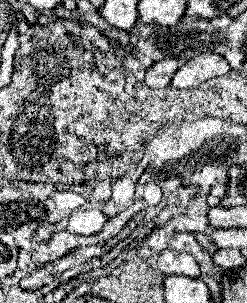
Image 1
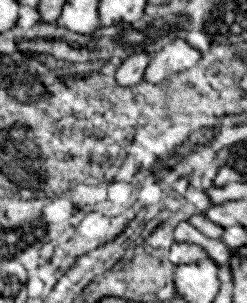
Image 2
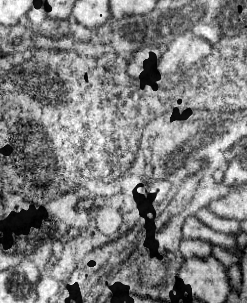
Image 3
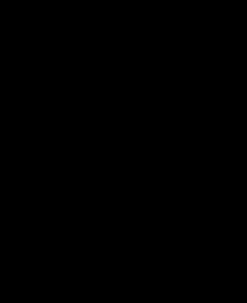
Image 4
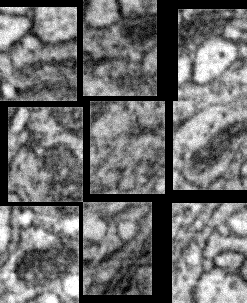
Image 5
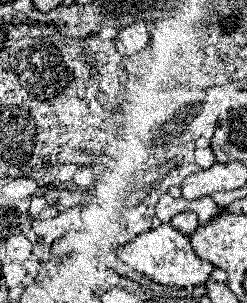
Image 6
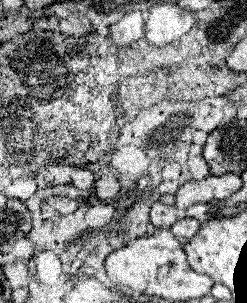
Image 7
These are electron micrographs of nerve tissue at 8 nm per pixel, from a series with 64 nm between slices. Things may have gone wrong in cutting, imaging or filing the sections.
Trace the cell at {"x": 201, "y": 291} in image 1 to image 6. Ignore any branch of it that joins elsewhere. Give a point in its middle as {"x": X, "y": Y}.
{"x": 164, "y": 256}

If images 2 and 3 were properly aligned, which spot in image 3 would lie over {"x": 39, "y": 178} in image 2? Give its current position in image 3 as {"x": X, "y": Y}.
{"x": 51, "y": 174}

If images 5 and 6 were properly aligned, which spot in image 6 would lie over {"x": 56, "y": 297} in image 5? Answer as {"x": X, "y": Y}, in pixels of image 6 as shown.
{"x": 2, "y": 258}

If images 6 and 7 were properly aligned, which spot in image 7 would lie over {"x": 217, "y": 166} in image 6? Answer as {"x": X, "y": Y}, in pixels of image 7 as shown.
{"x": 213, "y": 176}

